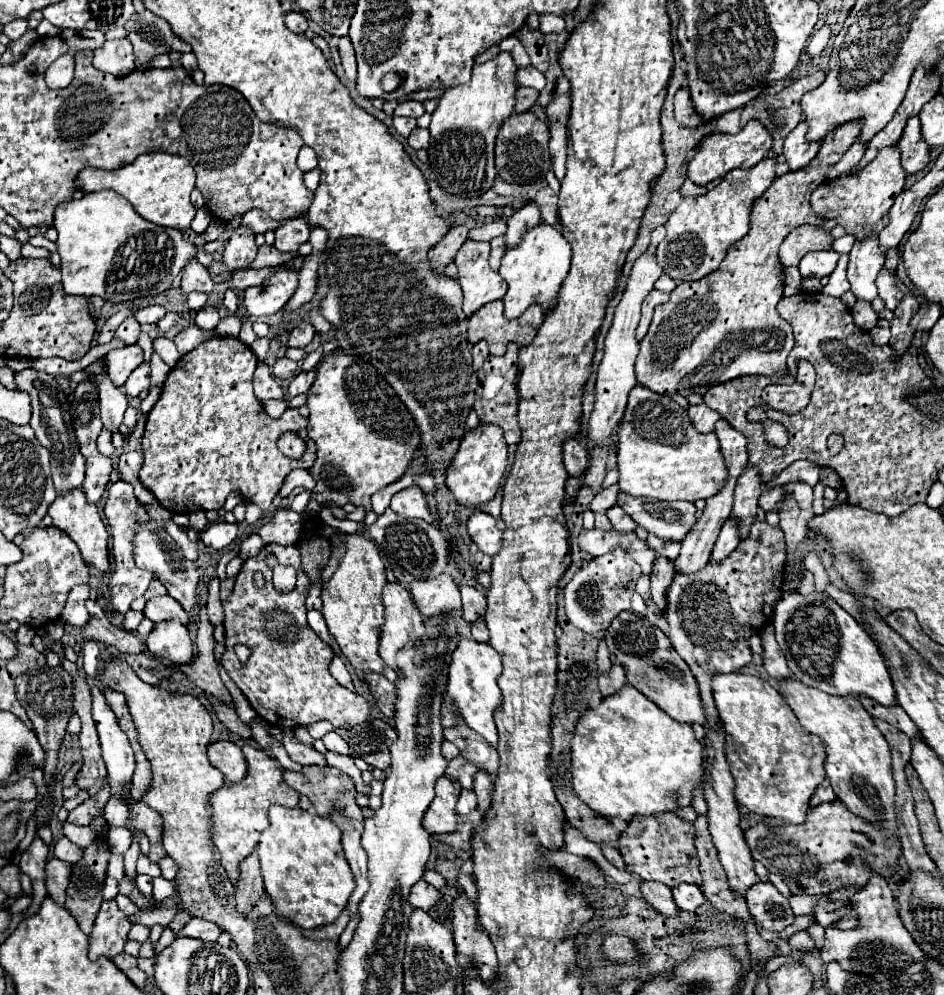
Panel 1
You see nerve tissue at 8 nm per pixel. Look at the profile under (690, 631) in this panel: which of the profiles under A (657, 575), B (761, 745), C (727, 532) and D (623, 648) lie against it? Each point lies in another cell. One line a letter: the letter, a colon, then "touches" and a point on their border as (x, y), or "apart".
A: touches (665, 590)
B: touches (713, 696)
C: touches (727, 555)
D: touches (691, 673)

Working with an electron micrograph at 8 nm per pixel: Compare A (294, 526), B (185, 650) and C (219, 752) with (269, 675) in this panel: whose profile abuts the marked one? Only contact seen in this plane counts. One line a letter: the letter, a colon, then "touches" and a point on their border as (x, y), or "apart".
A: touches (281, 544)
B: apart
C: apart

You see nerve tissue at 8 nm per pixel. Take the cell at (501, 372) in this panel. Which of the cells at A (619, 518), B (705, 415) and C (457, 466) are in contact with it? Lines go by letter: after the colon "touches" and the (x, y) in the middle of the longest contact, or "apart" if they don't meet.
A: apart
B: apart
C: touches (500, 428)

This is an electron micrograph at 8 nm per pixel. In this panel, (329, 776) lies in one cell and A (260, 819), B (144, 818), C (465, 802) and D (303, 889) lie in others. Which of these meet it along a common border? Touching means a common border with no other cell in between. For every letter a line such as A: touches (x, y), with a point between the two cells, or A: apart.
A: touches (289, 784)
B: apart
C: apart
D: touches (319, 814)

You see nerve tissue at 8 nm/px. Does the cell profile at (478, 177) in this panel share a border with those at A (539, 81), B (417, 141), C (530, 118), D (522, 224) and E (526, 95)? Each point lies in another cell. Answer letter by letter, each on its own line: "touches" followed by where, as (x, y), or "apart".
A: touches (516, 78)
B: touches (430, 138)
C: touches (494, 145)
D: apart
E: touches (515, 99)

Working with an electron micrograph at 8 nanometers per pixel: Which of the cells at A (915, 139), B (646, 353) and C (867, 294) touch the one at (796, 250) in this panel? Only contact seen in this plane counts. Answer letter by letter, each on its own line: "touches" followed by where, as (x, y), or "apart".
A: apart
B: touches (788, 235)
C: apart

